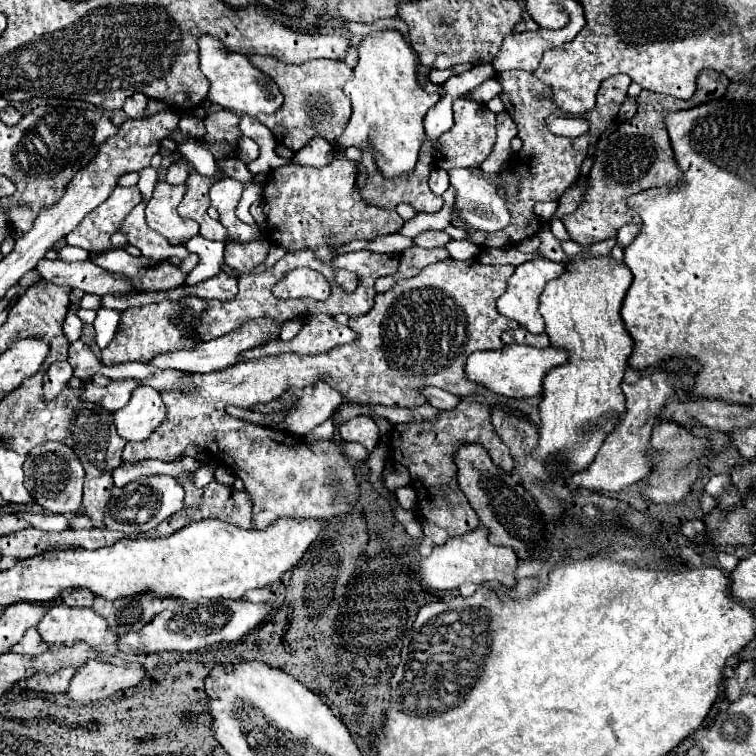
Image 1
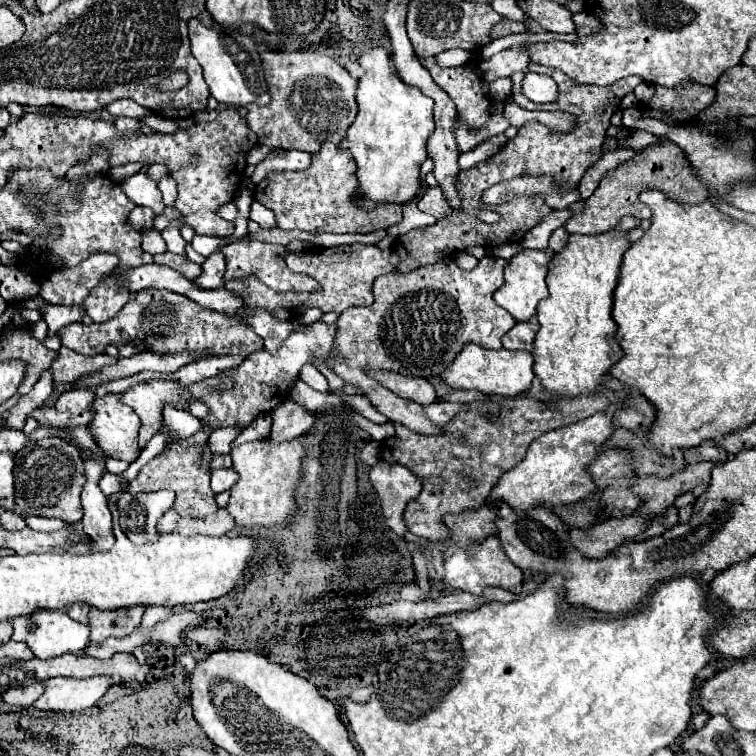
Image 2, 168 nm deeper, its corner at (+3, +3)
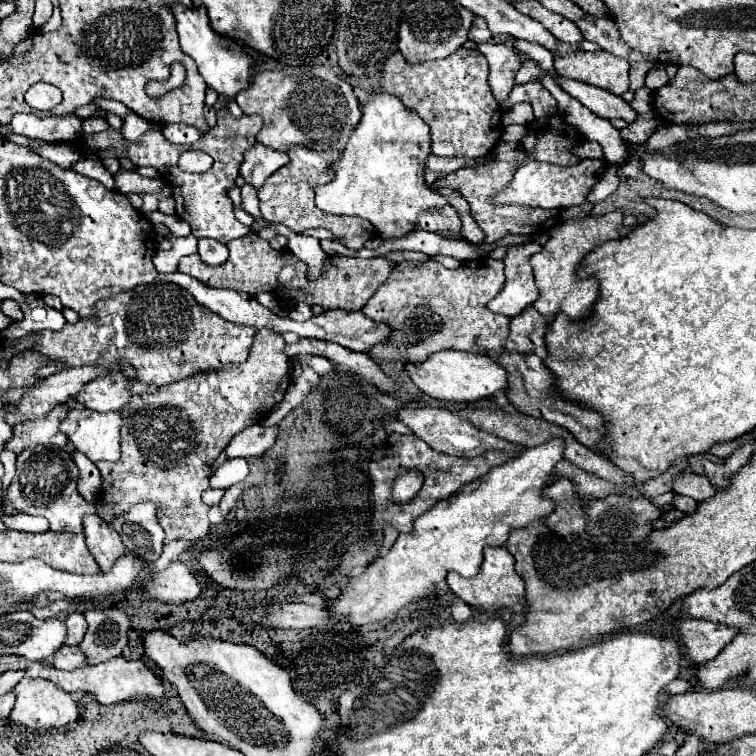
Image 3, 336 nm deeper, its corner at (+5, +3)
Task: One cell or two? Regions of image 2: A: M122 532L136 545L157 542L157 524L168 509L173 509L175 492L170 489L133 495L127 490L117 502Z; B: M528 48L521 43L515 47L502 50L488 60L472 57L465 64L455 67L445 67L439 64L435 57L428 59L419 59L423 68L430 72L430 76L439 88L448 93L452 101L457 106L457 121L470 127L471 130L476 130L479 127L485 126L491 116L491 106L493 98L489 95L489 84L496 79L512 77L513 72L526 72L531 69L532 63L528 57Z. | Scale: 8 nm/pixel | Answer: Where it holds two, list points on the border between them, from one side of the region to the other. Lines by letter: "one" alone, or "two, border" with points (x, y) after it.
A: one
B: one

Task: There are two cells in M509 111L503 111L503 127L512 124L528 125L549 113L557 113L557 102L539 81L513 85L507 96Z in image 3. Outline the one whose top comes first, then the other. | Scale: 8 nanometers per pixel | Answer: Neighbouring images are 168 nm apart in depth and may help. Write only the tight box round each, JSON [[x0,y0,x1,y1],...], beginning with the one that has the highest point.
[[507,81,557,119],[501,103,534,127]]

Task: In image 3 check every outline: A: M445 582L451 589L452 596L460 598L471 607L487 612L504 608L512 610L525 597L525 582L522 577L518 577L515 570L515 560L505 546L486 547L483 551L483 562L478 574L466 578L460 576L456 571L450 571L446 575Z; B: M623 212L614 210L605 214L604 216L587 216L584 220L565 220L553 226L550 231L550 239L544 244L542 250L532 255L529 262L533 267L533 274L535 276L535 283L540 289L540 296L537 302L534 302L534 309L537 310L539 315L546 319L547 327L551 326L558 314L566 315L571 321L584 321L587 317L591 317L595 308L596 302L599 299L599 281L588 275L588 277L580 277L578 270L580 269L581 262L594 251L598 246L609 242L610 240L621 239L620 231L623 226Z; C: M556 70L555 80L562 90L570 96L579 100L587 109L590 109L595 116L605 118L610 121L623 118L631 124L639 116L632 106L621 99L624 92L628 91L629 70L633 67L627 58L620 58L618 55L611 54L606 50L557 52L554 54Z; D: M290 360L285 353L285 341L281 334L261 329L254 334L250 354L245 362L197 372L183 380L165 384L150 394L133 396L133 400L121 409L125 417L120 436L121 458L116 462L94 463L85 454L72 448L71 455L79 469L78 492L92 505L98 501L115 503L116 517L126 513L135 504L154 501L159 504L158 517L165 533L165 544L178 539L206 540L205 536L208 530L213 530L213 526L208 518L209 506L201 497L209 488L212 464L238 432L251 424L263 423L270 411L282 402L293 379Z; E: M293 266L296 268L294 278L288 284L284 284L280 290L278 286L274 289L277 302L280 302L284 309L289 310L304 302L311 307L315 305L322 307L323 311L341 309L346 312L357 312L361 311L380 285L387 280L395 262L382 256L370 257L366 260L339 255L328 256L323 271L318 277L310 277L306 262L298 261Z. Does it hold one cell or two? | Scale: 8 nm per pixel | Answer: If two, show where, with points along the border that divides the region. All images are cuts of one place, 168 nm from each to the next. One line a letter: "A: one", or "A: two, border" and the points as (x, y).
A: one
B: one
C: two, border (556, 74), (595, 85), (620, 97)
D: two, border (97, 463), (96, 467), (101, 476), (101, 500)
E: one

